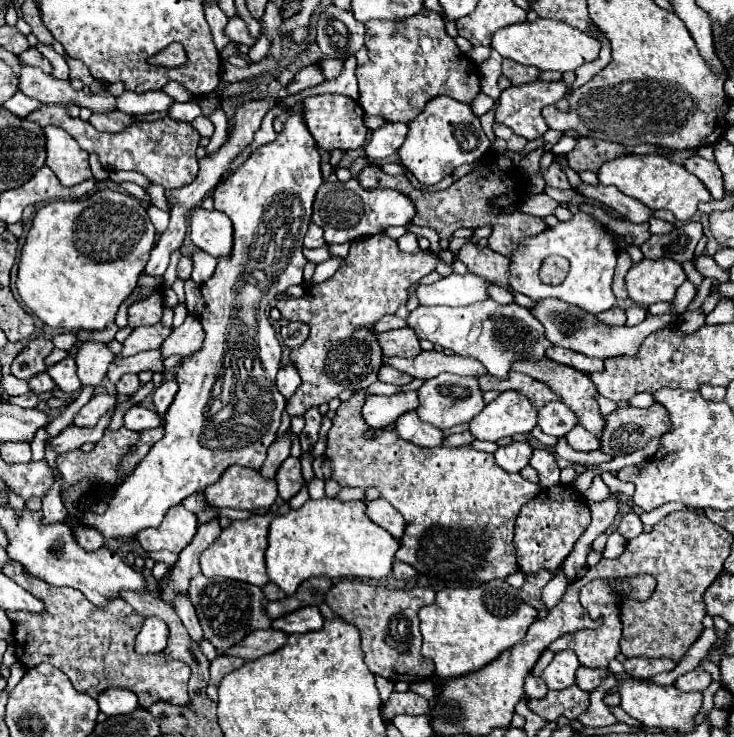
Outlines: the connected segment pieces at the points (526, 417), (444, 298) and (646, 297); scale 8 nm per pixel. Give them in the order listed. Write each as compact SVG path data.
M507 390L469 422L469 432L477 440L497 442L503 436L529 434L535 426L537 410L533 408L531 400L521 392Z
M451 274L429 286L417 286L415 294L423 306L469 306L489 298L489 288L495 282L477 274Z
M659 258L633 264L625 280L629 298L641 306L649 306L655 302L671 302L687 276L679 262L671 258Z

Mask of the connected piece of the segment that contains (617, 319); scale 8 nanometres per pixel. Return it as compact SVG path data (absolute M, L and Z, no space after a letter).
M613 306L613 308L597 314L597 318L599 318L601 322L609 324L609 326L623 326L625 320L627 320L627 318L625 318L625 310L619 308L619 306Z

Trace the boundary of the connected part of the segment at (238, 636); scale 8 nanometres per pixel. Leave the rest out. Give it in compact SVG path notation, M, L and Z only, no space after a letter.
M197 574L189 584L189 596L197 610L205 638L217 648L219 654L243 640L243 636L247 636L251 630L271 626L271 618L265 612L267 598L257 586L227 578L205 578L203 574Z

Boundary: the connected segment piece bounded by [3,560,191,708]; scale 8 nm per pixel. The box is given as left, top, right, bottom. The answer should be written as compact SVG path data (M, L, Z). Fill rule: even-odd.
M11 560L3 572L45 604L43 614L23 610L7 612L13 622L17 660L25 668L49 662L69 676L75 690L89 694L91 698L97 698L107 688L127 688L137 696L141 708L149 708L155 702L189 706L187 680L191 676L191 668L183 660L169 658L163 652L145 656L135 652L135 636L139 634L145 618L122 598L112 598L106 607L100 608L87 602L79 590L49 586L29 574L15 560Z

